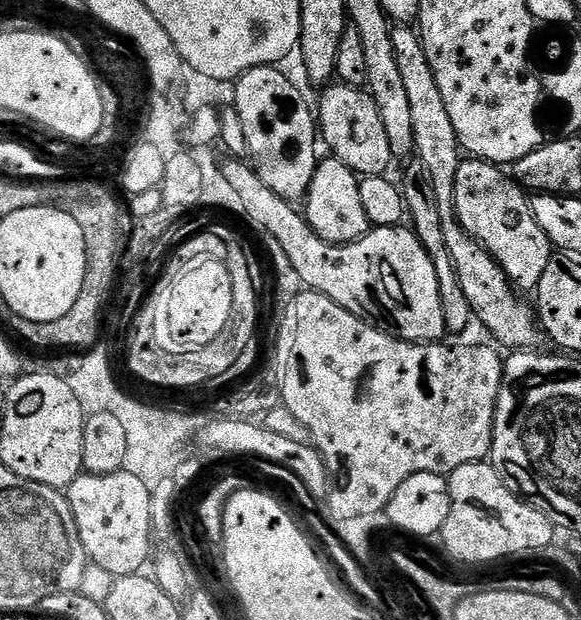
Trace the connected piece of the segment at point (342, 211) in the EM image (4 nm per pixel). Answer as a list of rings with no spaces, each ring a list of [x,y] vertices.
[[[322,158],[317,164],[309,194],[303,200],[303,214],[309,220],[311,230],[323,241],[355,243],[371,229],[367,213],[363,213],[363,200],[359,198],[361,179],[357,172],[343,165],[343,161],[328,158]]]

